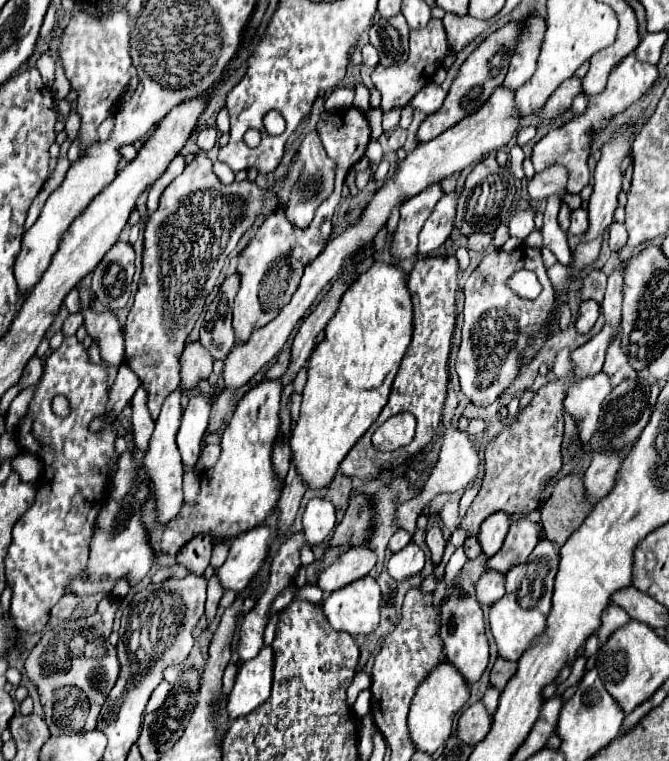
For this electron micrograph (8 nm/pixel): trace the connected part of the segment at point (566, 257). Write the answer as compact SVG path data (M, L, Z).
M549 196L547 206L545 206L545 222L543 222L541 234L543 234L543 246L549 248L557 256L558 262L568 266L572 260L572 253L567 246L567 234L559 228L559 222L557 222L559 208L561 208L561 198Z

